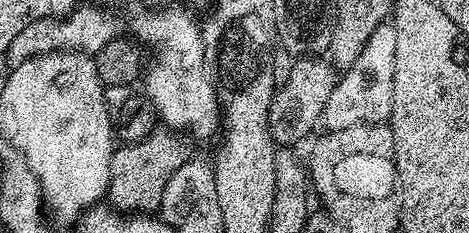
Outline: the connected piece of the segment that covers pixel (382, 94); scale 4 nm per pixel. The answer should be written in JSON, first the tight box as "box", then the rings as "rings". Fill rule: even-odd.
{"box":[322,23,396,130],"rings":[[[387,23],[372,31],[372,39],[360,51],[356,63],[339,76],[332,95],[328,95],[322,112],[327,130],[353,125],[380,125],[390,120],[392,111],[392,75],[396,71],[396,31]]]}

